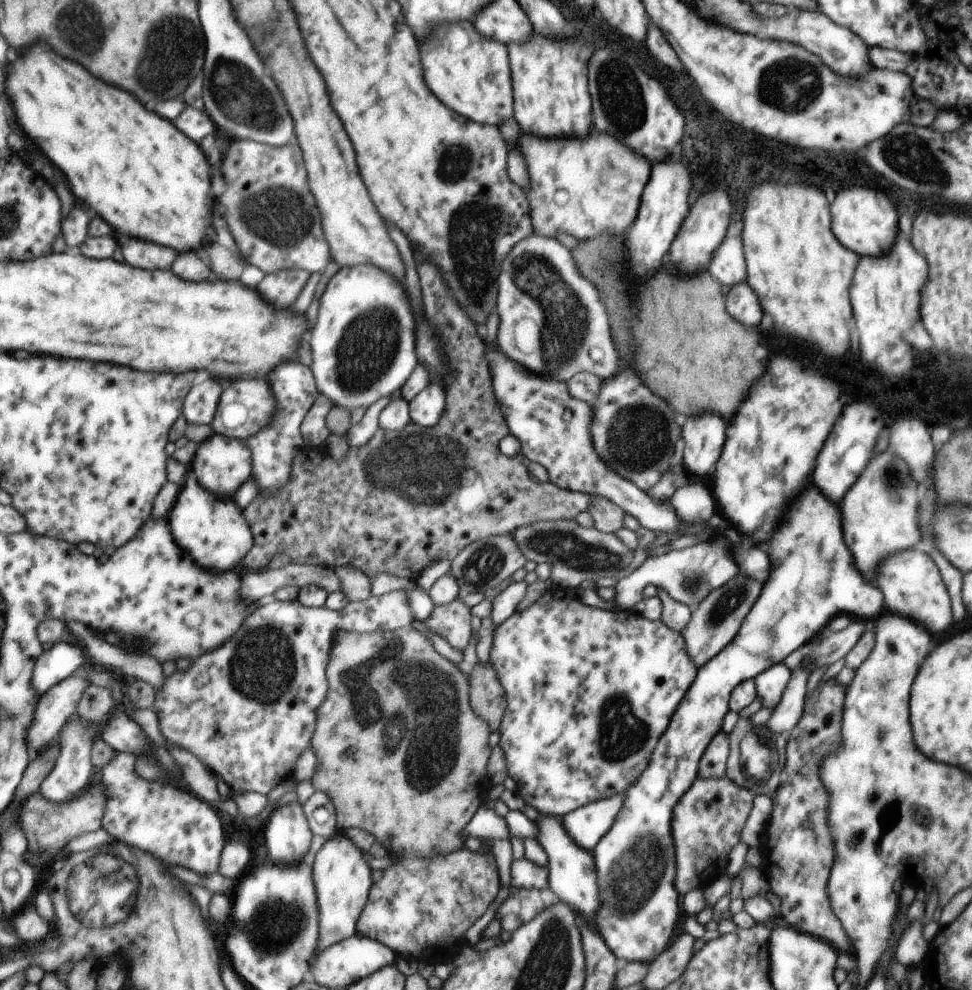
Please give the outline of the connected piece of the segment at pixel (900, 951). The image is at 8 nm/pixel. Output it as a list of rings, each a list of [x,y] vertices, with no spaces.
[[[911,920],[895,946],[895,960],[905,968],[915,969],[923,963],[928,943],[922,936],[921,921]]]

